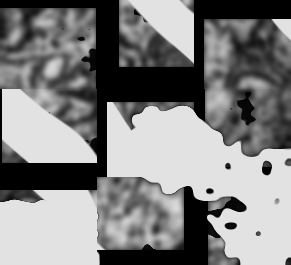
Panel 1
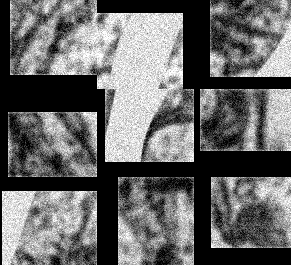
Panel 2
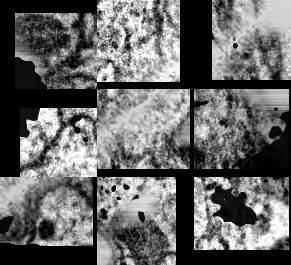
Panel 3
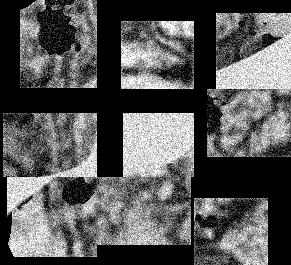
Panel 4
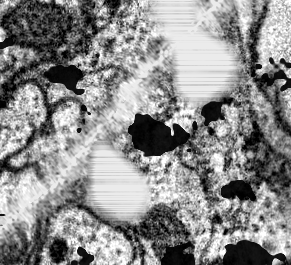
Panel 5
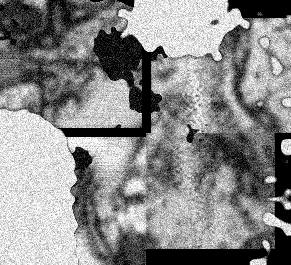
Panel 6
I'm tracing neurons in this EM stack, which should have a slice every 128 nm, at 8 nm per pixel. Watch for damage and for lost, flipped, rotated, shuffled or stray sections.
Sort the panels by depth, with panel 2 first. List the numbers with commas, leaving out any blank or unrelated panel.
2, 6, 3, 5, 1, 4

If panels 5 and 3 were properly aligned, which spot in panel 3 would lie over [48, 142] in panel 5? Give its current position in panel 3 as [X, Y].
[67, 163]

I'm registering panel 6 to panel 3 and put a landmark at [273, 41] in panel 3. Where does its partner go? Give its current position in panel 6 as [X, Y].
[252, 65]

